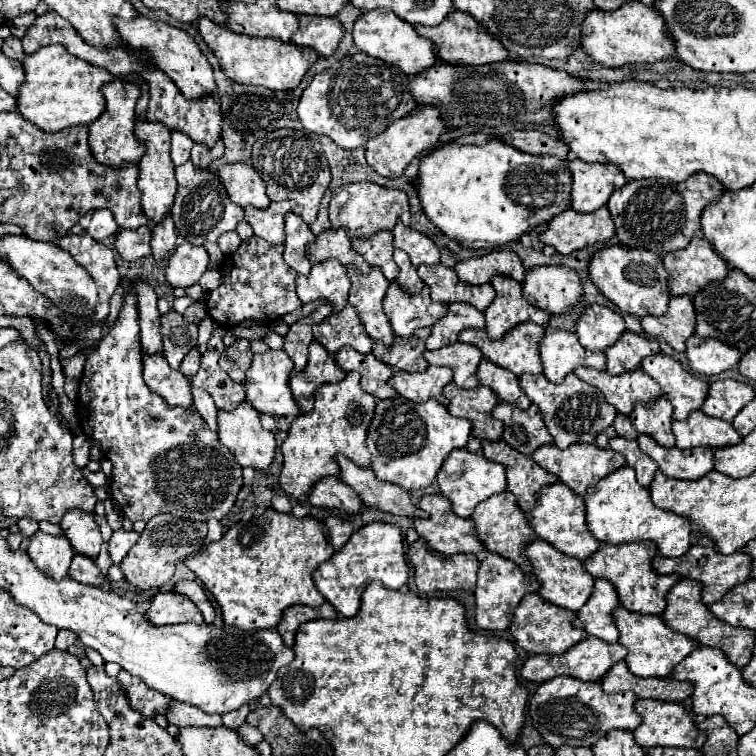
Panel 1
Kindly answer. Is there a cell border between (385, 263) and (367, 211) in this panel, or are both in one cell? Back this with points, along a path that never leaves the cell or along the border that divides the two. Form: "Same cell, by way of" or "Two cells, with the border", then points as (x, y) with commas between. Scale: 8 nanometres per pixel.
Two cells, with the border (351, 241), (368, 239), (370, 238), (370, 236), (376, 235), (376, 232), (392, 231)

